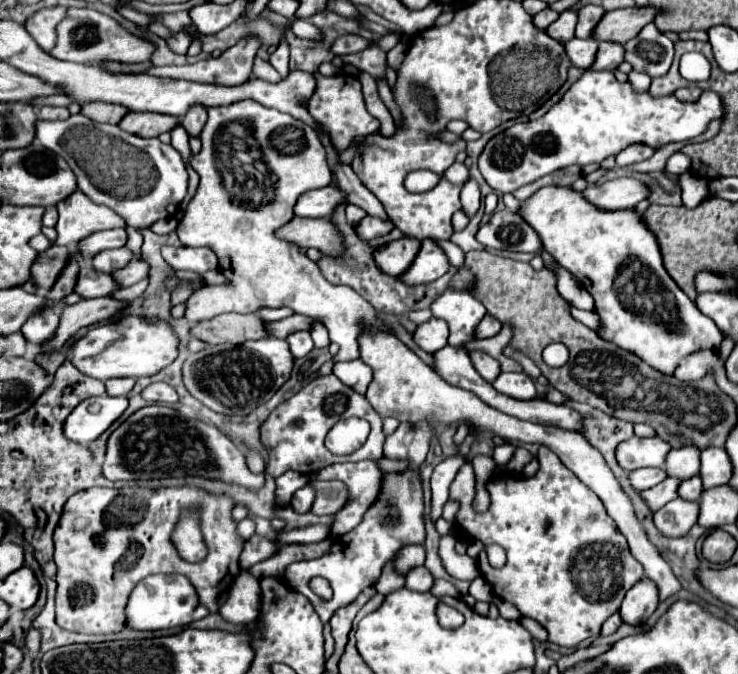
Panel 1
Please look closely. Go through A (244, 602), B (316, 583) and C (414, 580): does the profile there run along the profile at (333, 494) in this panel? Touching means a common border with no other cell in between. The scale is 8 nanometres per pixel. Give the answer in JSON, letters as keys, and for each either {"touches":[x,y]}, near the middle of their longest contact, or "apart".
{"A":"apart","B":"apart","C":"apart"}

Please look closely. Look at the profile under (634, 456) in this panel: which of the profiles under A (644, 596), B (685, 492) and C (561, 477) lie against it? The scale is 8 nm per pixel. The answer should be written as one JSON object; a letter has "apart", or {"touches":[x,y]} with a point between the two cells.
{"A":"apart","B":"apart","C":"apart"}

